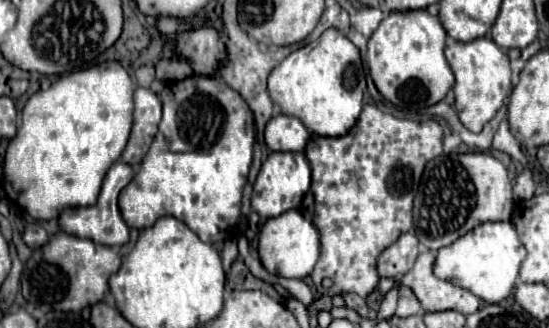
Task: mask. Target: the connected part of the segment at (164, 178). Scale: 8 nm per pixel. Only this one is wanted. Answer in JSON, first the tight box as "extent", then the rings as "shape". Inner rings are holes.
{"extent":[119,77,255,243],"shape":[[[187,77],[167,87],[163,93],[159,93],[159,97],[163,101],[163,119],[149,153],[141,161],[139,173],[119,195],[121,217],[129,227],[145,229],[151,227],[159,217],[171,215],[187,223],[187,227],[191,227],[191,231],[195,231],[203,243],[223,241],[241,215],[242,191],[247,183],[255,139],[253,113],[237,91],[215,77]]]}

